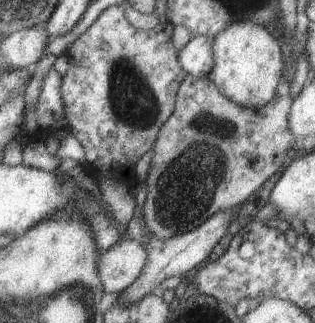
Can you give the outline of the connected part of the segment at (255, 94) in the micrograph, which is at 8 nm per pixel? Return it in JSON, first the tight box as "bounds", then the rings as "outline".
{"bounds":[207,22,284,110],"outline":[[[234,22],[214,37],[212,42],[214,66],[207,77],[232,102],[258,110],[275,96],[278,82],[283,78],[284,55],[275,32],[256,22]]]}

